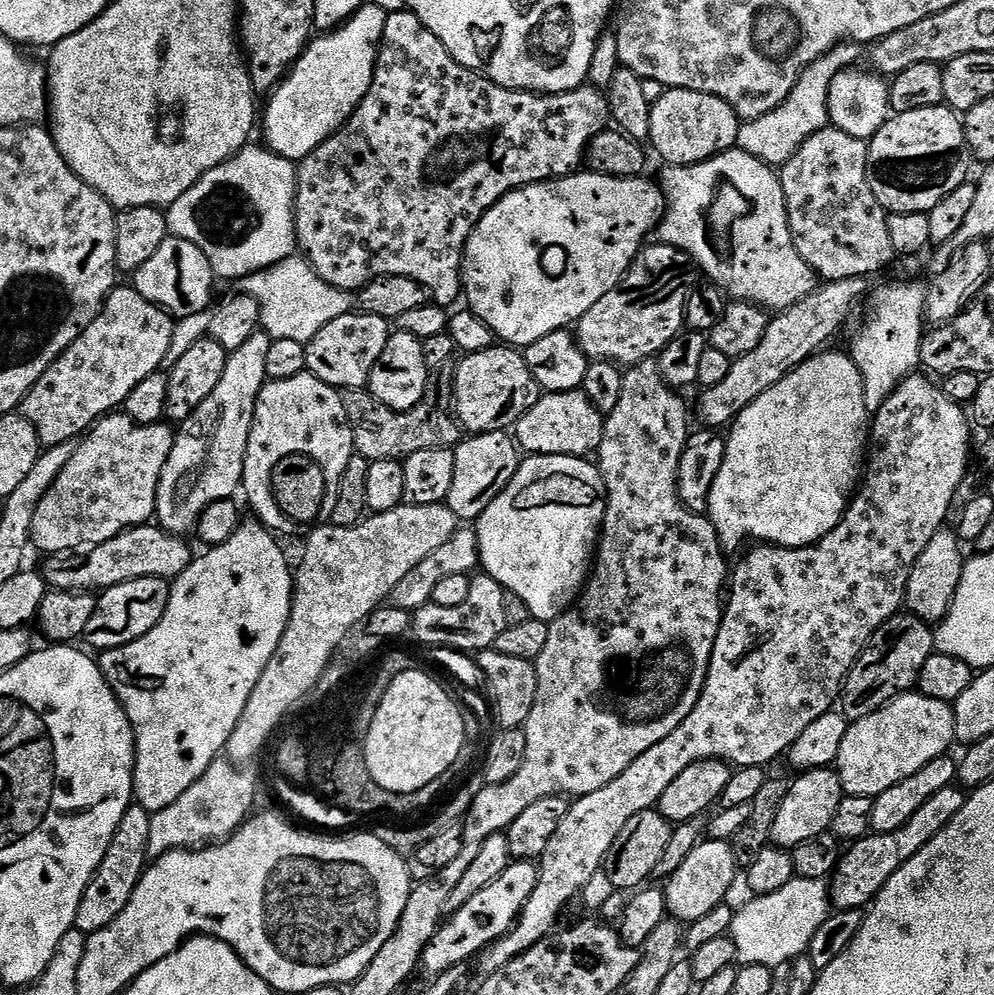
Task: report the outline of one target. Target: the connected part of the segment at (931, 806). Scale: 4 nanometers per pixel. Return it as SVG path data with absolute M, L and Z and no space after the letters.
M953 786L938 790L938 794L927 800L918 810L918 814L914 814L914 818L906 822L906 826L893 832L869 834L855 841L849 847L852 849L849 852L847 849L841 855L840 861L836 863L836 870L830 877L828 892L831 896L831 907L841 912L855 908L867 909L876 895L884 889L886 882L890 882L892 875L903 864L910 862L910 858L914 858L914 854L918 854L922 846L926 846L926 842L942 834L942 830L946 830L946 826L954 822L954 814L962 810L965 799L966 792L963 787Z

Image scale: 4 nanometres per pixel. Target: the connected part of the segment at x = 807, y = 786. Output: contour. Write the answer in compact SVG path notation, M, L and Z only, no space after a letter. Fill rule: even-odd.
M835 767L815 768L809 772L800 772L797 777L797 780L791 781L789 792L774 819L771 843L780 849L797 848L802 846L802 842L810 842L810 838L818 838L829 831L834 822L834 810L838 810L838 802L845 796Z

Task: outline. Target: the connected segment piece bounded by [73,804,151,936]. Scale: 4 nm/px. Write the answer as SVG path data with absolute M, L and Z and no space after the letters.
M137 804L129 807L123 815L102 865L95 872L90 886L83 892L82 902L79 903L78 914L75 915L73 924L75 931L85 936L92 935L108 926L126 908L126 903L133 896L141 874L148 865L150 818L151 813Z

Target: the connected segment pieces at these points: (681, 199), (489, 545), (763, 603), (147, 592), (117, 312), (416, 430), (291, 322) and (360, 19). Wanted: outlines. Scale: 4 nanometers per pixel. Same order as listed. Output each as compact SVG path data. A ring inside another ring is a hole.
M735 147L700 164L674 164L663 170L665 172L658 176L659 186L664 191L664 215L658 225L659 243L669 244L686 253L693 263L708 272L707 277L723 289L725 297L745 300L779 314L816 291L816 271L805 262L792 240L780 173L773 165ZM720 176L728 176L744 196L752 196L752 200L756 200L756 213L752 219L744 220L736 228L736 255L730 269L712 257L704 236L700 236L702 214L708 212L708 200L712 200L712 188L716 188L716 180L720 180Z
M532 454L521 459L520 469L514 474L510 486L506 486L506 490L502 490L502 494L498 494L498 498L494 498L494 502L490 502L490 506L486 506L486 510L480 515L480 519L475 521L474 531L480 547L480 568L490 578L497 580L504 587L505 592L518 594L529 607L529 614L533 620L551 622L559 618L576 603L580 593L584 590L584 585L588 582L590 569L594 564L594 553L604 527L604 511L608 505L608 491L604 488L600 469L595 463L588 463L592 462L579 456L538 456Z
M911 374L905 377L886 398L884 405L874 413L874 419L870 424L870 455L866 460L866 471L863 473L862 483L853 495L848 505L848 511L845 512L840 525L834 530L830 530L830 534L823 536L817 544L811 544L808 548L778 548L775 544L760 544L759 546L749 547L743 553L743 556L745 555L744 561L737 568L735 565L731 569L730 591L726 596L726 607L722 612L718 638L714 642L714 654L710 658L710 670L702 694L698 698L698 706L694 706L690 718L686 718L686 722L682 722L682 726L678 726L678 730L674 730L674 734L670 734L662 742L658 742L658 746L646 750L646 754L642 754L629 768L622 770L622 774L618 774L618 778L614 778L614 782L602 786L602 790L594 790L594 794L586 794L571 801L566 818L562 818L562 826L558 826L554 838L550 838L550 842L546 846L546 854L542 854L538 861L538 875L534 886L534 894L530 894L526 906L520 912L520 916L516 923L512 925L511 930L505 936L501 936L496 943L489 944L484 949L478 960L482 970L481 973L487 974L502 970L502 966L506 966L514 958L526 954L526 950L530 950L538 942L542 942L553 935L557 931L558 925L556 923L559 922L564 907L575 896L577 899L583 893L586 882L590 882L590 878L594 878L594 874L605 867L608 851L614 846L615 839L622 833L622 828L636 814L641 814L642 811L648 809L655 809L662 798L662 794L670 786L670 782L673 782L674 778L678 778L688 766L703 760L722 760L737 769L746 767L764 768L768 766L771 760L778 759L780 755L781 759L791 749L792 744L798 742L802 730L806 730L806 726L810 726L810 722L818 722L818 718L822 718L822 714L833 711L835 704L832 703L835 700L837 703L841 699L844 679L847 678L848 672L856 664L856 659L863 654L864 649L872 641L872 635L891 616L897 615L901 611L904 604L904 591L910 578L910 570L914 566L914 562L918 562L922 550L926 550L926 546L930 546L930 538L934 538L934 534L938 534L938 530L945 527L947 520L944 519L947 518L948 511L951 510L952 503L956 500L956 491L963 486L964 475L968 472L968 451L972 448L972 432L974 433L969 413L961 405L955 404L950 398L946 398L943 387L936 385L935 388L927 380L927 378L929 379L927 375L924 375L925 377L920 375Z
M138 578L122 582L113 588L103 589L96 601L94 615L84 631L83 643L88 643L89 649L97 648L97 653L103 654L109 652L111 648L121 648L150 634L150 630L158 626L162 614L166 614L171 589L171 583L162 578Z
M136 287L113 288L98 318L94 318L94 322L90 322L79 338L52 363L46 374L34 382L24 399L22 415L34 426L41 445L53 448L59 444L71 444L83 437L96 421L115 413L126 402L130 390L142 382L142 378L150 378L150 374L161 371L166 350L170 350L170 342L174 342L176 326L177 321L173 317L154 306L154 302L146 302Z
M348 390L343 393L344 405L348 421L354 434L356 443L355 451L367 458L369 462L374 460L403 460L410 454L418 454L418 450L430 450L431 448L452 448L460 443L462 439L462 429L454 415L454 396L451 391L436 392L425 396L424 401L416 408L411 408L409 412L395 412L382 402L378 402L372 397L372 393L367 390Z
M296 254L244 278L242 286L243 295L257 300L260 307L259 327L273 341L293 339L294 342L307 345L314 334L326 326L326 322L334 322L334 318L342 318L342 314L353 311L354 308L353 293L330 286L313 270L307 259Z
M366 2L345 24L317 35L309 43L287 76L272 89L268 105L263 105L263 143L269 151L299 162L347 124L370 90L387 17L387 12Z

